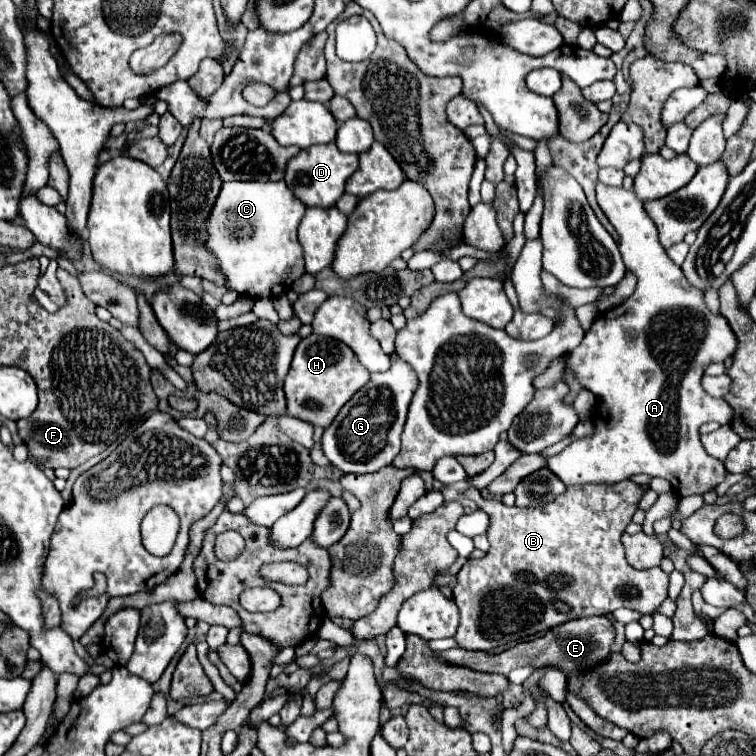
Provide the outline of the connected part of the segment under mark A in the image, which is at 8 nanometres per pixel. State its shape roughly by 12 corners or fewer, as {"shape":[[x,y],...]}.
{"shape":[[596,185],[638,277],[564,373],[594,433],[548,459],[566,485],[646,473],[680,495],[724,465],[700,387],[736,353],[634,191]]}

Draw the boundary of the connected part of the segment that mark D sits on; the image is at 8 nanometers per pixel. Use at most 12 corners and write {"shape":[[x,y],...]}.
{"shape":[[336,143],[302,149],[286,185],[306,207],[334,207],[358,169]]}

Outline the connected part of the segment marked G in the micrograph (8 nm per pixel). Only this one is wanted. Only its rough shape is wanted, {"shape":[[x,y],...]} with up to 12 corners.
{"shape":[[390,369],[322,435],[342,473],[376,473],[398,455],[418,375]]}

